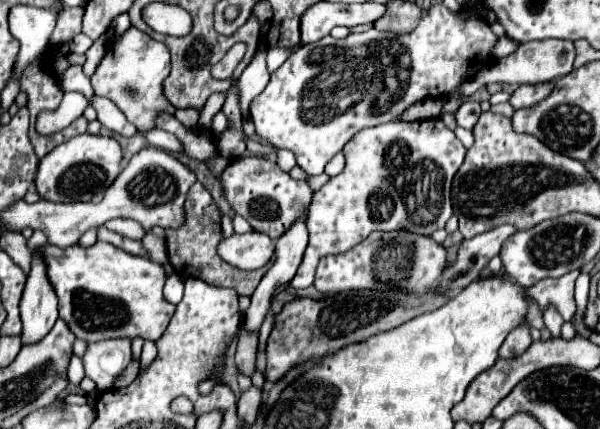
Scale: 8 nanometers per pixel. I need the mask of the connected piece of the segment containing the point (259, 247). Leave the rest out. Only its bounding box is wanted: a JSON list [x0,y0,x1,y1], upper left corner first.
[218,233,274,269]

